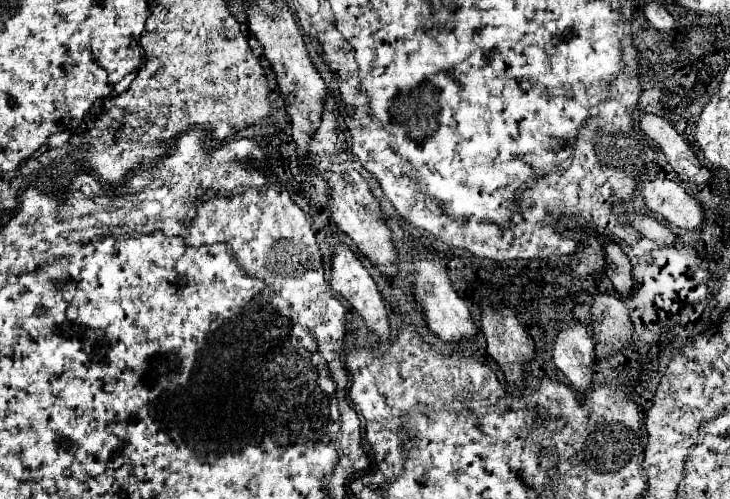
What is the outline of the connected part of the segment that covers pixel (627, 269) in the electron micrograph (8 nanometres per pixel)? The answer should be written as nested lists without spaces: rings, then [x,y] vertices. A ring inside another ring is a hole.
[[[608,240],[608,246],[606,246],[606,262],[608,262],[606,274],[612,280],[616,292],[622,294],[622,296],[632,294],[632,290],[634,290],[632,264],[630,264],[628,256],[620,250],[620,246],[616,242],[610,242]]]

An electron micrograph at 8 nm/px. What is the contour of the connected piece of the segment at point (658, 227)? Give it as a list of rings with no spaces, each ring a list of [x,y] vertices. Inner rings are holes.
[[[628,214],[628,220],[630,220],[630,224],[632,224],[642,236],[654,240],[654,242],[660,244],[660,246],[674,246],[674,242],[678,242],[676,234],[674,234],[668,226],[656,222],[656,220],[650,218],[650,216]]]

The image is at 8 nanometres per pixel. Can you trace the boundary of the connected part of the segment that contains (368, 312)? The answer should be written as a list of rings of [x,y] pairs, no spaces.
[[[334,236],[334,244],[336,246],[334,246],[334,258],[332,258],[332,270],[330,270],[330,274],[332,274],[330,286],[332,286],[334,294],[340,296],[340,298],[346,298],[352,304],[352,308],[362,316],[368,330],[372,334],[376,334],[380,342],[388,342],[388,338],[390,338],[390,318],[388,318],[386,306],[382,302],[382,296],[376,288],[376,282],[372,280],[372,276],[368,274],[364,264],[348,248],[344,248],[344,244],[336,236]]]

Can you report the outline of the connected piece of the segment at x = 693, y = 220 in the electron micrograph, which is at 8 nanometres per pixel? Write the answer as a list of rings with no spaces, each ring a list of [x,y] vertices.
[[[654,180],[640,190],[644,204],[664,216],[672,226],[686,230],[700,230],[704,224],[704,212],[700,200],[692,198],[682,184],[672,180]]]

